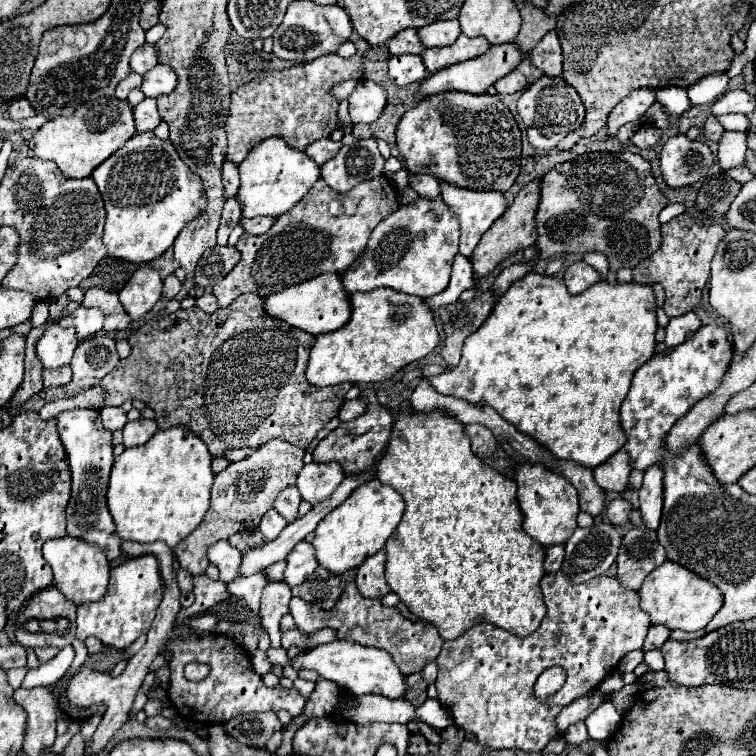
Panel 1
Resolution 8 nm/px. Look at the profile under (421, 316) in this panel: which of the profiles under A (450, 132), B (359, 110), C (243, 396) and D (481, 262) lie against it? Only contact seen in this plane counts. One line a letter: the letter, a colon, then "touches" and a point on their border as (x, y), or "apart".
A: apart
B: apart
C: touches (315, 385)
D: apart

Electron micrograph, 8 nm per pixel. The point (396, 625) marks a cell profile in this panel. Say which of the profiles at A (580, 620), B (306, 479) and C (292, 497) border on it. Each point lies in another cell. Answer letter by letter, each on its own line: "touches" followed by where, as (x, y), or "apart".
A: touches (440, 650)
B: apart
C: apart

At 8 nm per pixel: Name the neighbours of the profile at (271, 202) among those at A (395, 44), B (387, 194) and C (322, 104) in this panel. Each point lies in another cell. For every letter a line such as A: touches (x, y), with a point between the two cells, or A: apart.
A: apart
B: touches (301, 199)
C: touches (269, 137)

